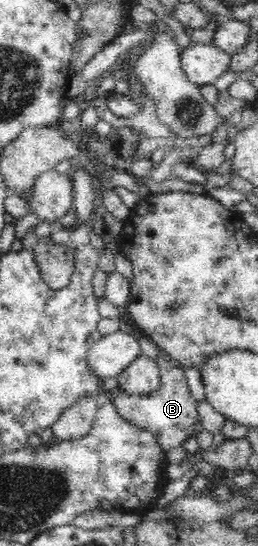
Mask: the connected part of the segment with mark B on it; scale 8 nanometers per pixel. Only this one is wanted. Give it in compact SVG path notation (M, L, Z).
M160 354L157 362L159 362L161 374L163 374L163 382L161 382L159 390L144 395L129 393L123 388L117 387L113 390L112 395L121 416L157 433L168 452L172 448L181 446L181 442L192 434L192 428L198 420L198 401L193 398L191 384L187 382L184 371L180 367L163 354Z

